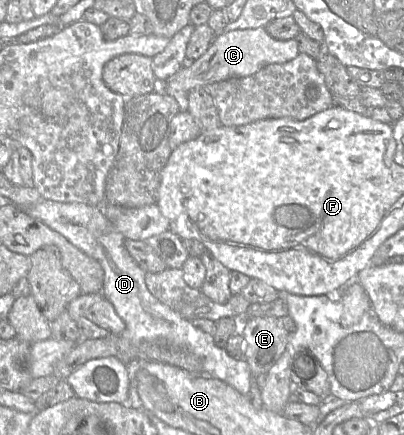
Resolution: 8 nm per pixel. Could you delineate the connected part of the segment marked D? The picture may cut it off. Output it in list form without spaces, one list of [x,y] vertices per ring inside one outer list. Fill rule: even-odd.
[[[43,199],[25,212],[62,234],[86,255],[97,260],[104,271],[103,298],[110,301],[125,322],[121,336],[131,342],[163,338],[173,345],[187,347],[201,358],[202,373],[224,381],[242,395],[248,396],[252,372],[245,359],[231,357],[225,348],[214,343],[213,335],[195,327],[174,308],[160,302],[148,289],[145,273],[125,247],[125,237],[117,231],[98,207],[78,202],[58,202]]]

